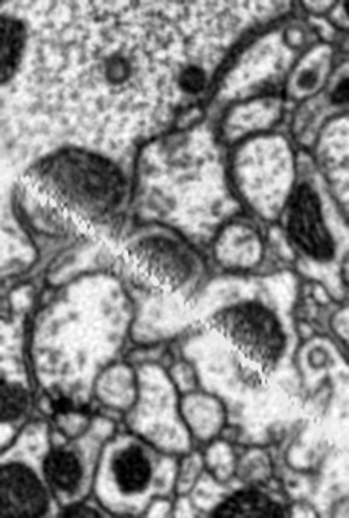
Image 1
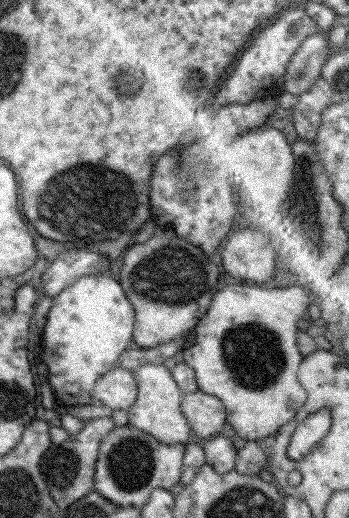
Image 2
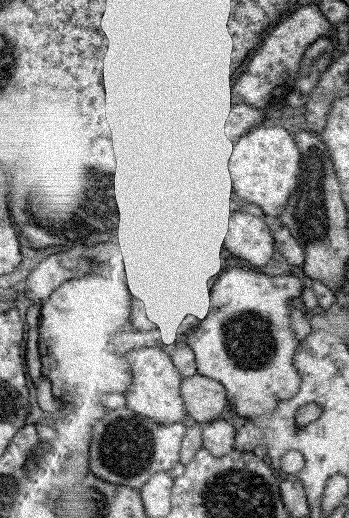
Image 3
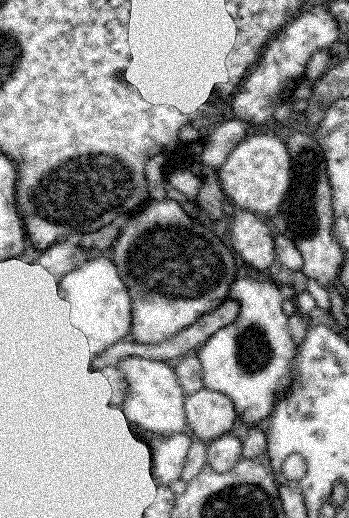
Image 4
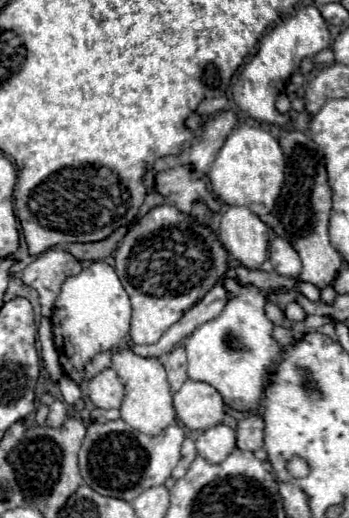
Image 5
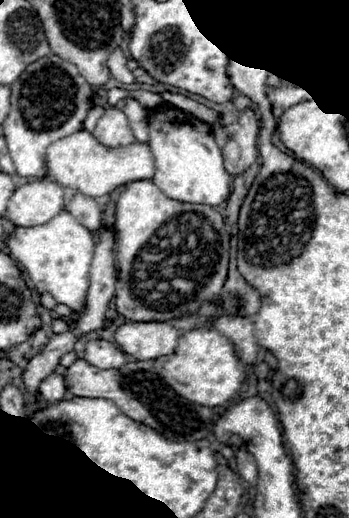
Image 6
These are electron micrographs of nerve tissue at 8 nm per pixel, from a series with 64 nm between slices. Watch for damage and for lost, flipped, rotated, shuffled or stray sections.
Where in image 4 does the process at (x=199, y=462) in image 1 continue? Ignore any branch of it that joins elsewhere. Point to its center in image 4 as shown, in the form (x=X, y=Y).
(x=197, y=456)

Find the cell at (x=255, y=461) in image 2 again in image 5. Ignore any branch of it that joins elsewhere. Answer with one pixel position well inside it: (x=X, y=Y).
(x=250, y=437)

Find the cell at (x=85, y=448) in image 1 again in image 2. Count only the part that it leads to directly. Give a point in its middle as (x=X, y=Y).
(x=68, y=469)

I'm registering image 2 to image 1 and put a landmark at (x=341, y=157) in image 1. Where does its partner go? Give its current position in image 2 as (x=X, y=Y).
(x=345, y=156)

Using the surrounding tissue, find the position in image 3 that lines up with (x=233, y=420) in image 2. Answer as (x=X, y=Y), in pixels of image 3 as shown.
(x=231, y=405)

